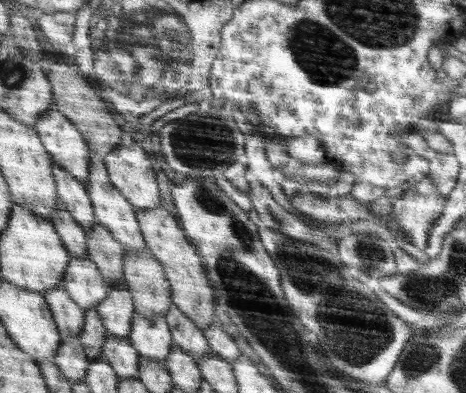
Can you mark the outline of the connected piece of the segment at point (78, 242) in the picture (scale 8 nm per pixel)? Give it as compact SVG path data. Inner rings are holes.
M65 209L55 210L50 217L54 228L62 238L62 244L75 258L88 258L86 233Z

